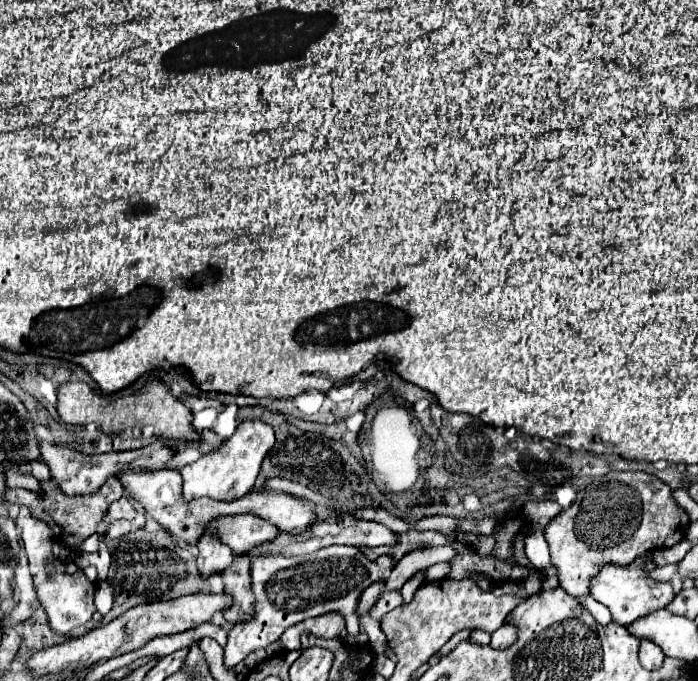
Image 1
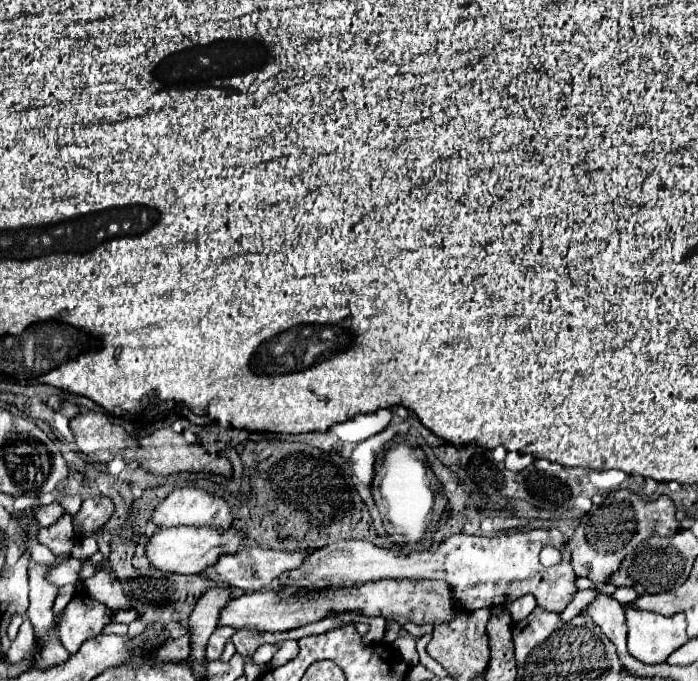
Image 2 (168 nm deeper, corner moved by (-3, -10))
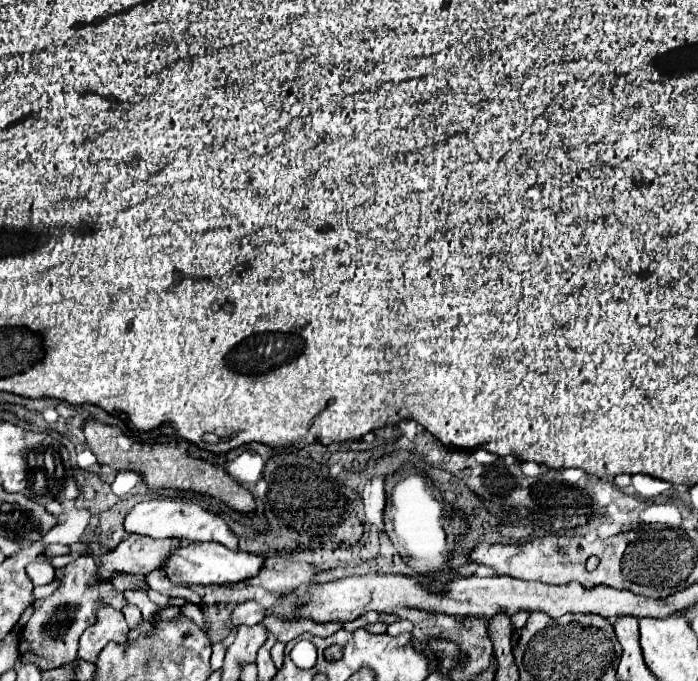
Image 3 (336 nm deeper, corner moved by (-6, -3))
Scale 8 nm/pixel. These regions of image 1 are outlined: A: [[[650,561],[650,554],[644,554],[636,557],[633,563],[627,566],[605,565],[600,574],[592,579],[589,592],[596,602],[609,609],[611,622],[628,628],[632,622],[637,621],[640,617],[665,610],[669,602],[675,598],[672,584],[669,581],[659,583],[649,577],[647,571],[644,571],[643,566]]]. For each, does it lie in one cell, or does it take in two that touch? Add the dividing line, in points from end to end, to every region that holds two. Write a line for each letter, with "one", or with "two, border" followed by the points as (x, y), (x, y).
A: one

